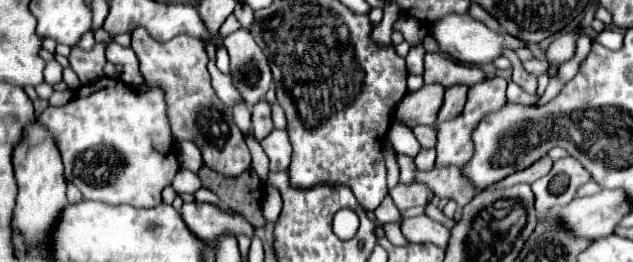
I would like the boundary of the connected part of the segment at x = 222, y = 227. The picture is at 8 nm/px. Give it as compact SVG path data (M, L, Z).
M184 203L184 205L192 205L192 217L184 213L182 219L188 229L201 240L214 241L222 233L232 235L246 233L250 237L254 231L254 227L242 215L234 215L228 209L218 209L206 203Z

